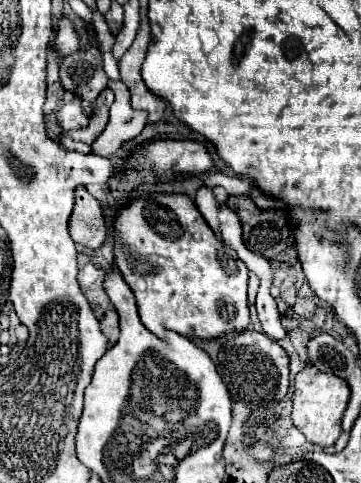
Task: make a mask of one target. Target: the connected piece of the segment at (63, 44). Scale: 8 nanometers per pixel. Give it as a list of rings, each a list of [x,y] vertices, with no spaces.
[[[67,18],[59,20],[59,36],[55,38],[55,42],[57,42],[59,54],[63,54],[63,56],[69,56],[79,50],[79,38],[73,30],[71,20],[67,20]]]

